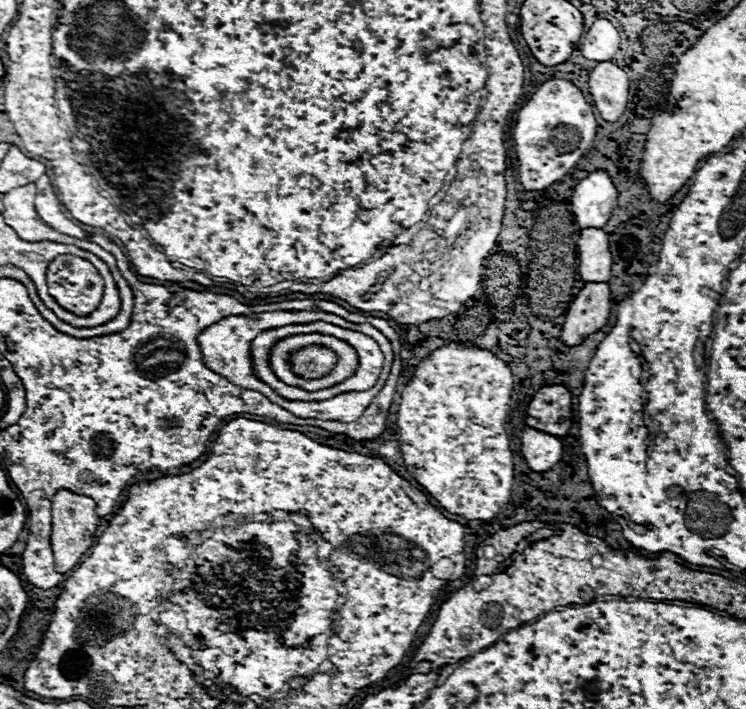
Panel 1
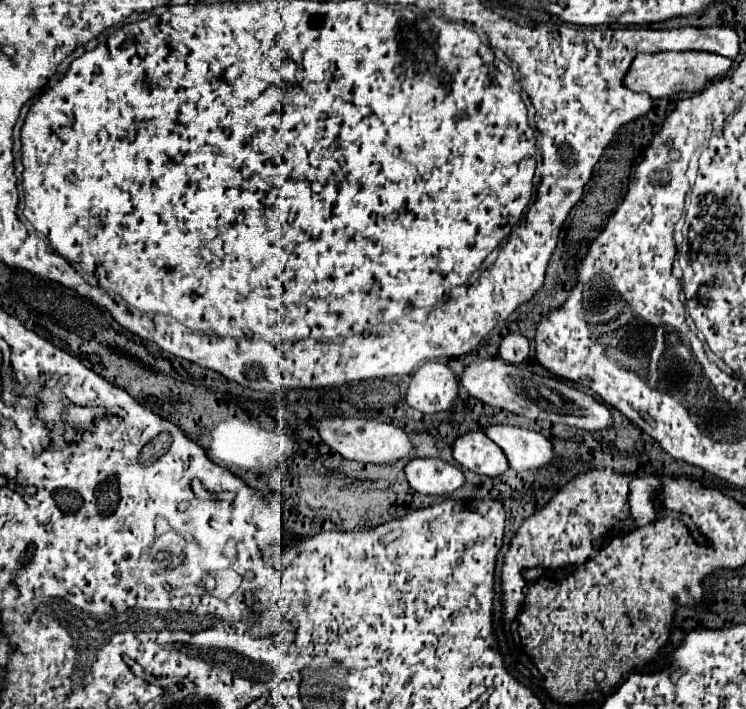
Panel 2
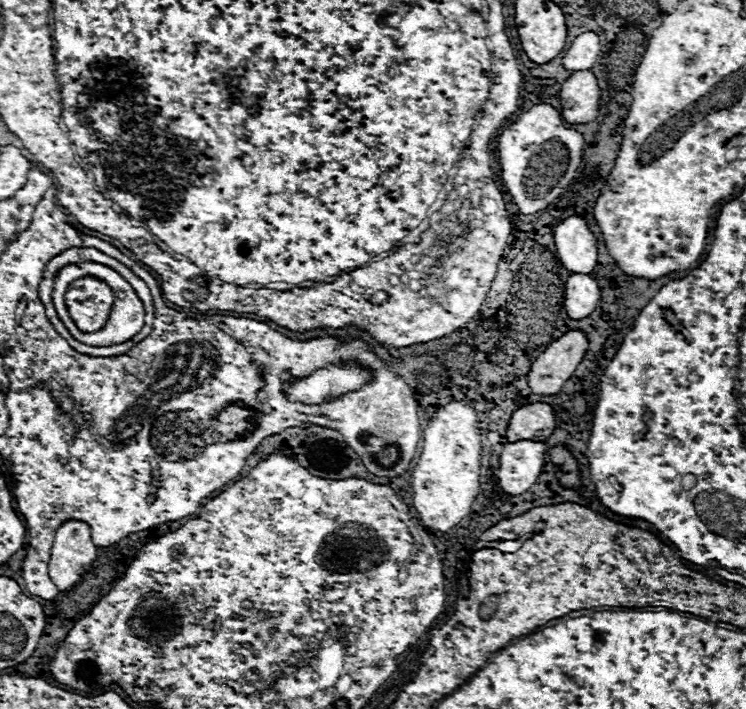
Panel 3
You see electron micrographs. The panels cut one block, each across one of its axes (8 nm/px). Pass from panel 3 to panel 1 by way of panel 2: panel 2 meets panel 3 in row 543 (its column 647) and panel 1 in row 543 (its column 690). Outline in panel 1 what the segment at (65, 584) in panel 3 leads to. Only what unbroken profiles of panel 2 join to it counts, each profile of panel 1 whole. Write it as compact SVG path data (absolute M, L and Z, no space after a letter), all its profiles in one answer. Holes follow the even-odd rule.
M58 490L52 500L52 552L54 552L54 562L56 562L56 572L64 574L68 572L80 558L82 554L88 552L92 546L92 534L98 524L98 514L96 514L96 502L88 496L74 494L68 490Z

